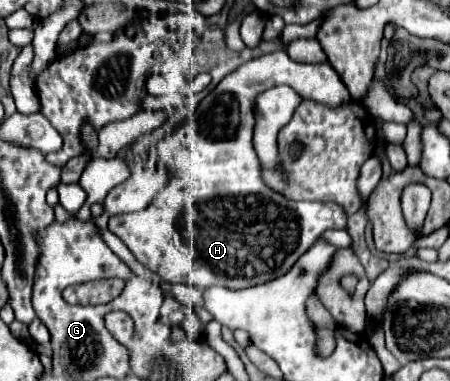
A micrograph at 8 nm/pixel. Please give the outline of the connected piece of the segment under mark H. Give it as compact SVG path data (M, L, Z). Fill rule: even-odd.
M273 51L255 57L229 73L195 109L193 117L183 121L173 133L161 139L147 151L145 163L153 163L157 169L169 171L167 185L155 195L147 209L133 215L115 215L109 219L109 231L115 233L137 257L139 263L155 271L163 281L189 283L205 289L221 285L227 289L245 289L267 283L287 273L293 263L319 239L327 229L343 229L347 223L345 211L335 203L309 203L309 201L287 201L261 181L261 163L255 155L253 137L253 109L255 97L265 89L289 83L303 99L319 101L321 105L333 107L349 101L349 91L341 81L339 73L329 65L305 65L289 59L285 51Z

